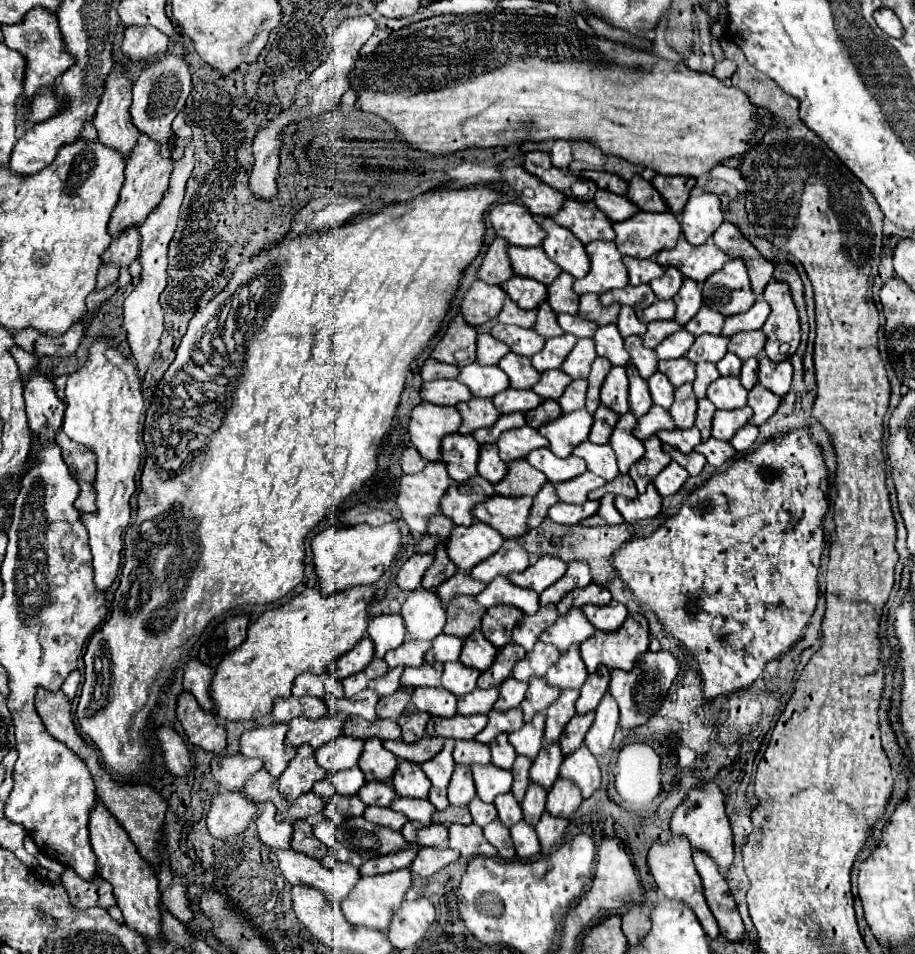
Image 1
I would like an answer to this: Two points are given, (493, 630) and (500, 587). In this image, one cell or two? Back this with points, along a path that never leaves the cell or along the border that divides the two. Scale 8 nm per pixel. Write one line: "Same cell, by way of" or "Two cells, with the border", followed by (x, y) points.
Two cells, with the border (487, 608), (496, 605), (513, 605), (514, 607), (519, 607), (525, 614)

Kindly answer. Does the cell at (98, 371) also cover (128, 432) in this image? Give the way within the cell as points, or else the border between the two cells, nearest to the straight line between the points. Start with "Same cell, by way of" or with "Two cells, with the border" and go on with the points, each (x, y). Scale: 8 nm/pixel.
Same cell, by way of (118, 405), (121, 422)

